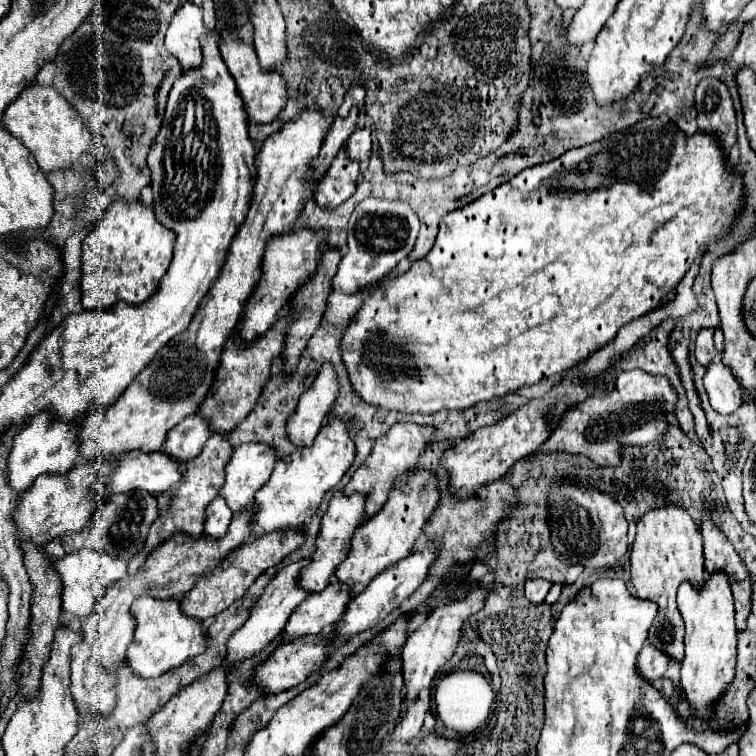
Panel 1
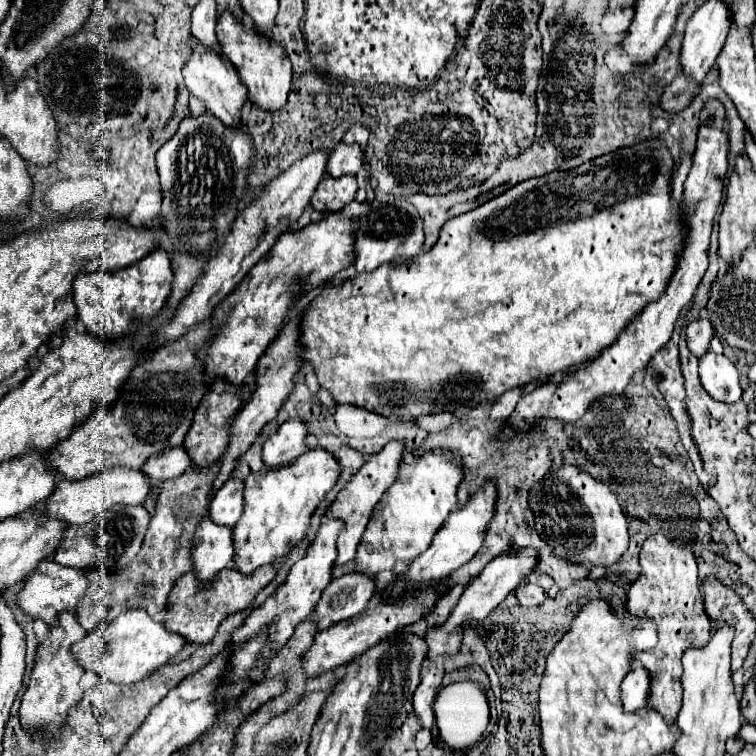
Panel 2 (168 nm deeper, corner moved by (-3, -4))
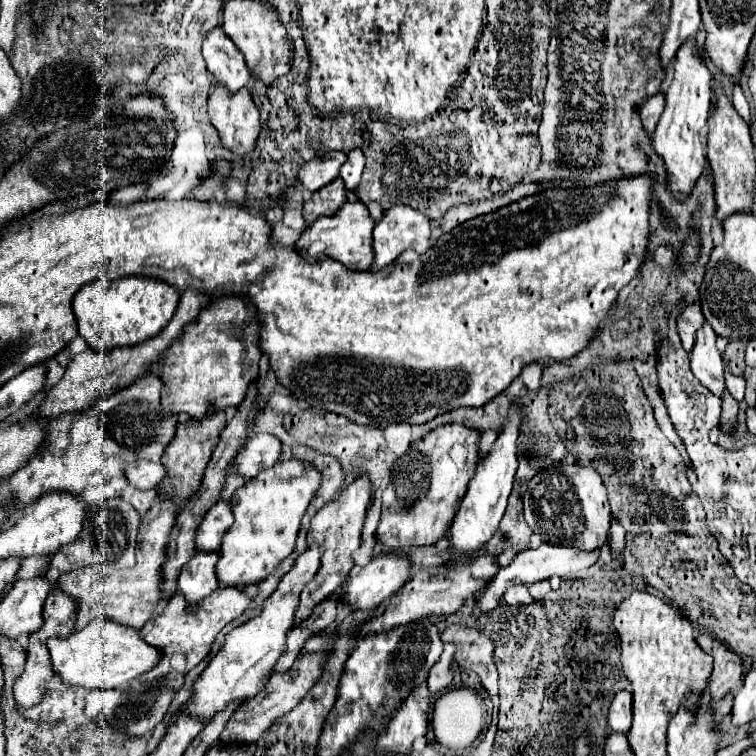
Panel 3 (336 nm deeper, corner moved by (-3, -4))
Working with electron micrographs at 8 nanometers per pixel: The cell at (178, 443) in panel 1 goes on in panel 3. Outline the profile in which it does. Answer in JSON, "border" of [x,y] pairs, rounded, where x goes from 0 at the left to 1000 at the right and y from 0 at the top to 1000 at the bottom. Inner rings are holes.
{"border":[[[192,607],[171,610],[165,615],[165,631],[181,647],[205,647],[218,628],[221,628],[221,623],[213,612],[200,612]]]}

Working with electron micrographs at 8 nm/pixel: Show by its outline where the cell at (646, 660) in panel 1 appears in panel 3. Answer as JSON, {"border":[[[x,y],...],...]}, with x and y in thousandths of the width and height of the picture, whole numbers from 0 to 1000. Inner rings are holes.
{"border":[[[821,914],[806,935],[806,962],[816,970],[829,970],[835,962],[835,917]]]}

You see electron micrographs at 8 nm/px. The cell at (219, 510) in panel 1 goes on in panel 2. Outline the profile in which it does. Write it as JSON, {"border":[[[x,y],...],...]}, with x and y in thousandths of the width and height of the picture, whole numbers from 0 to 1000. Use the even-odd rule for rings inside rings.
{"border":[[[276,684],[263,692],[255,713],[255,745],[263,769],[274,771],[298,750],[308,747],[306,697],[284,694]]]}

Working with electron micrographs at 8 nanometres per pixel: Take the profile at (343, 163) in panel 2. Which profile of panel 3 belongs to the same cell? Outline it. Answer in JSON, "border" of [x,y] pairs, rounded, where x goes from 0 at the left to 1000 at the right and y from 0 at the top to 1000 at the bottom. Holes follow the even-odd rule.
{"border":[[[451,200],[433,202],[433,205],[427,205],[427,210],[425,208],[411,210],[396,221],[393,239],[398,242],[398,247],[403,247],[409,253],[419,253],[448,234],[448,224],[456,216],[456,210],[459,208]]]}

